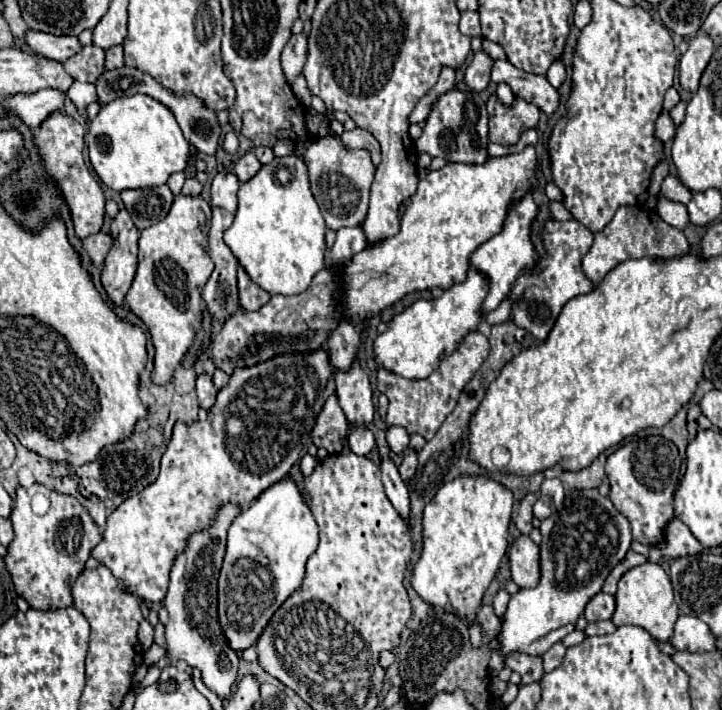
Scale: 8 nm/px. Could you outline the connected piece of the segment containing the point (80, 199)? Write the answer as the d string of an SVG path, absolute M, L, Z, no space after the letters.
M53 113L37 131L37 147L39 153L43 155L47 169L51 177L59 183L69 209L73 213L73 223L75 223L75 233L79 239L85 239L91 233L99 233L103 227L103 217L105 217L105 193L95 179L95 175L87 169L85 159L83 159L83 141L85 129L69 115L63 113Z

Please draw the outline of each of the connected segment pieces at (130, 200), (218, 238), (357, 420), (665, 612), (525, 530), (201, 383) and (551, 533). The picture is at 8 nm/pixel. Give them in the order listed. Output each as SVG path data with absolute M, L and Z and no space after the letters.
M167 185L145 187L145 189L129 189L121 193L125 209L129 211L135 227L139 231L159 223L171 209L173 193Z
M213 207L211 229L209 229L209 253L215 263L215 269L203 289L203 299L207 303L209 313L225 321L239 309L237 301L237 277L235 271L239 267L235 255L223 241L223 233L231 227L233 215L221 207Z
M359 361L351 367L351 371L335 373L337 381L337 399L347 419L353 425L367 425L374 419L374 405L371 403L371 385L361 369Z
M643 563L639 567L629 569L619 581L615 601L617 601L617 609L611 617L611 621L617 627L639 625L639 627L647 629L657 641L661 641L661 643L671 641L673 625L679 617L679 607L675 605L675 599L673 599L673 587L671 587L669 575L659 565Z
M529 493L521 503L519 503L519 509L517 509L517 515L515 515L515 525L517 529L523 533L523 535L529 535L529 531L533 529L531 521L533 521L533 505L537 501L537 495L535 493Z
M199 375L197 377L197 397L199 397L199 407L203 411L209 411L213 407L217 391L219 389L213 385L213 381L211 381L209 375Z
M583 489L583 491L571 491L565 497L563 507L553 513L551 517L541 521L541 535L543 541L539 545L541 549L541 579L539 585L533 589L519 589L515 595L511 595L509 603L507 603L507 611L501 617L501 633L497 635L499 641L499 649L491 653L491 661L489 661L489 671L493 675L497 675L501 669L505 669L505 659L511 653L523 653L525 643L535 643L541 637L545 637L547 633L551 633L553 629L565 627L565 625L575 625L577 619L583 615L585 605L591 601L591 597L595 597L601 587L603 581L607 579L607 575L611 573L611 569L623 561L625 553L631 547L631 527L627 523L627 519L613 507L609 497L599 495L597 489Z

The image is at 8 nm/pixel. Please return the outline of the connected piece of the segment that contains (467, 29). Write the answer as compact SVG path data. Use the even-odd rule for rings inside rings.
M465 11L461 15L461 33L467 37L481 37L481 25L479 25L479 13L477 11Z

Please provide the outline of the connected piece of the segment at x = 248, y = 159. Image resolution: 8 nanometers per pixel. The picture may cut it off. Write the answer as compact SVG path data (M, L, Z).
M247 153L247 155L243 155L239 161L237 161L237 165L235 165L235 175L237 175L237 179L241 181L241 183L245 183L245 181L249 181L251 177L255 177L255 173L261 169L261 163L257 161L257 157L253 155L253 153Z

